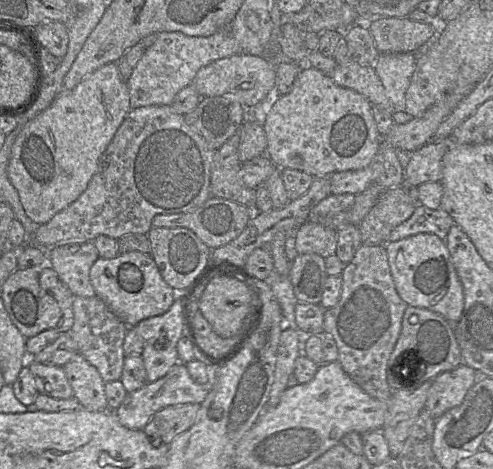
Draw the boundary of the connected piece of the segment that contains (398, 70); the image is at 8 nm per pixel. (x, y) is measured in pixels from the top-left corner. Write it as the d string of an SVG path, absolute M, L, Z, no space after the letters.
M416 53L379 54L373 67L394 111L404 110L405 93L416 67Z

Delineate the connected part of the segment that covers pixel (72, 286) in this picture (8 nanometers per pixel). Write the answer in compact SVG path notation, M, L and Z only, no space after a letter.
M93 242L57 244L47 252L47 264L74 296L93 297L90 269L99 258Z

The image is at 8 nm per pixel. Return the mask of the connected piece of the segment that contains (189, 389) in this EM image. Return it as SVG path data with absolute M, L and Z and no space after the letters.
M178 362L170 369L170 371L164 377L154 382L150 382L150 383L147 382L143 387L141 387L138 390L135 390L133 392L127 392L127 395L124 398L121 405L114 411L119 422L128 429L142 430L145 427L145 425L149 422L151 417L157 411L165 407L181 405L186 403L201 404L207 397L209 391L211 390L211 372L210 372L210 383L198 384L194 382L194 380L191 378L186 368L186 364L187 363Z

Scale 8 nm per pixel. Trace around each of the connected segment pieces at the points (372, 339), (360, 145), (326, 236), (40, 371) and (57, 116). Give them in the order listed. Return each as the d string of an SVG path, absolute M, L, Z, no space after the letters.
M362 244L341 274L342 291L338 303L324 311L323 329L330 334L338 348L338 362L345 373L369 396L388 401L392 390L387 383L388 361L400 335L402 318L409 306L397 293L390 271L385 245Z
M309 66L302 68L295 78L292 90L284 95L275 95L266 105L262 113L262 125L266 135L266 155L278 169L290 168L303 171L313 177L329 177L334 172L359 170L367 167L378 151L382 135L377 130L377 125L372 114L372 104L357 91L338 86L332 78L322 71Z
M307 220L294 232L298 254L315 253L324 258L334 255L337 231L316 220Z
M28 359L27 366L39 393L55 399L73 397L73 390L62 367L46 365Z
M113 62L85 77L73 89L62 90L48 108L25 124L13 144L7 175L29 219L39 225L46 224L79 198L97 172L102 154L130 110L127 82L121 78Z

